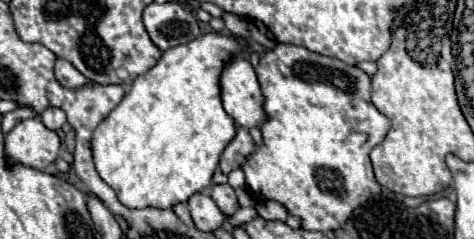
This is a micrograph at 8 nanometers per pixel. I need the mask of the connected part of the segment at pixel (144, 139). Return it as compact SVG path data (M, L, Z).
M207 32L187 44L165 50L151 70L135 78L121 104L99 124L93 134L95 168L99 176L117 190L119 200L127 208L173 208L175 202L187 202L195 192L211 184L211 176L219 166L219 156L237 132L233 118L223 110L219 78L225 64L245 48L247 46L229 32Z

